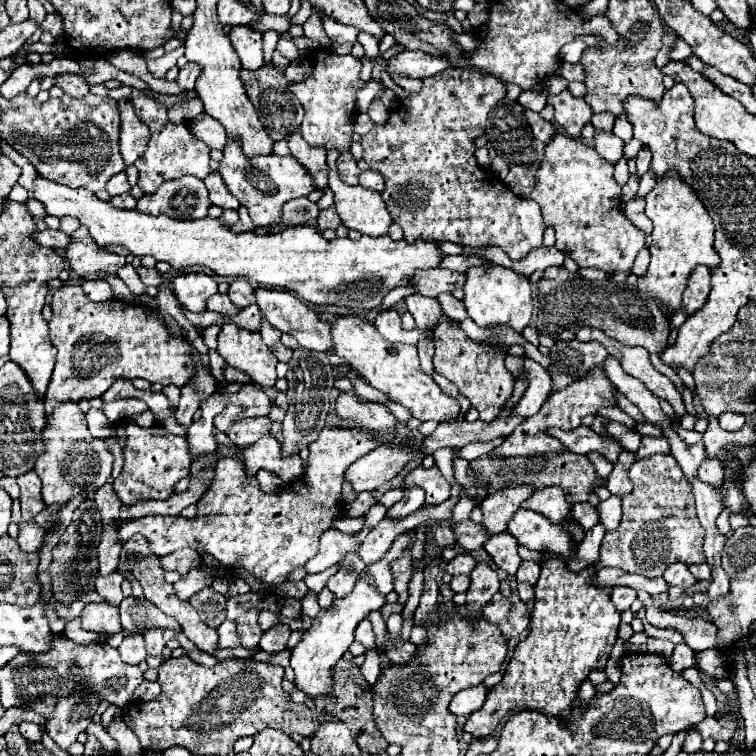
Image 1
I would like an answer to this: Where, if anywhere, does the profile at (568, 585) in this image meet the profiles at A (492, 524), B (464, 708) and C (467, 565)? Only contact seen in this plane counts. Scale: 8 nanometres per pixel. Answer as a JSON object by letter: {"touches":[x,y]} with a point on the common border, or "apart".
{"A":"apart","B":{"touches":[482,704]},"C":"apart"}

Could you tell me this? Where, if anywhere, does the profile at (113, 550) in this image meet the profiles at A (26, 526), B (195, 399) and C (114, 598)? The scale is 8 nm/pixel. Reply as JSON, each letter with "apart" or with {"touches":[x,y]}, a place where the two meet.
{"A":"apart","B":"apart","C":{"touches":[108,574]}}

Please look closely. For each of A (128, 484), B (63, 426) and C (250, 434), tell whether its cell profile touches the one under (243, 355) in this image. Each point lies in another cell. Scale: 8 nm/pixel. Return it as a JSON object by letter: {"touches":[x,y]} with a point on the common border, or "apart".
{"A":"apart","B":"apart","C":"apart"}

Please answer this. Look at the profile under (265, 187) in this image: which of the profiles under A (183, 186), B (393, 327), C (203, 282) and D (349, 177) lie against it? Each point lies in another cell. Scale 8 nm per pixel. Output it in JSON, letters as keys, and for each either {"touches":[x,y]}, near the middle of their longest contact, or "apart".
{"A":"apart","B":"apart","C":"apart","D":"apart"}

